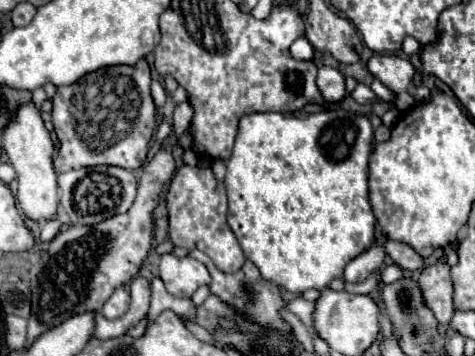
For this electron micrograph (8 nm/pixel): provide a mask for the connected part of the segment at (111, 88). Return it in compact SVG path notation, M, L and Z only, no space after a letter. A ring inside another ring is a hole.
M140 59L136 65L102 67L98 71L86 73L72 85L58 87L56 95L52 97L52 123L60 141L58 153L54 155L56 173L94 165L118 165L124 169L140 169L146 161L148 143L156 129L156 107L150 97L150 67L146 59Z

